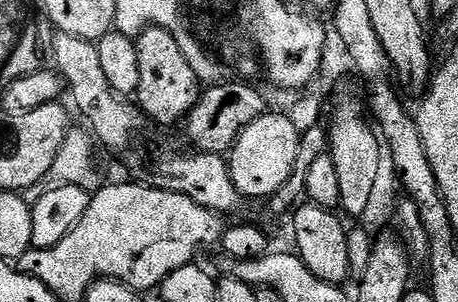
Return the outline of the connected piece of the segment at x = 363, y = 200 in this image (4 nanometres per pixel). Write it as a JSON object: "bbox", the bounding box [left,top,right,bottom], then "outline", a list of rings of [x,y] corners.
{"bbox":[329,102,381,216],"outline":[[[355,102],[341,103],[329,125],[329,153],[333,164],[337,164],[337,177],[341,179],[339,206],[344,215],[353,216],[360,216],[368,205],[369,195],[378,176],[378,154],[381,147],[380,135],[365,117],[364,107],[360,103],[359,106]]]}

